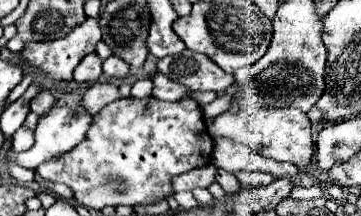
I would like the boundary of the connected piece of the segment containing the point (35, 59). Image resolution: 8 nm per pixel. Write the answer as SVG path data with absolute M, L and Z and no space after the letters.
M86 18L80 26L76 26L70 34L66 34L64 38L58 38L58 40L52 40L52 42L28 42L20 52L20 60L40 72L44 72L46 76L50 76L52 80L56 82L70 82L74 76L74 68L80 64L80 60L88 54L94 52L98 40L102 38L102 32L100 32L100 26L98 26L98 20L94 18Z

